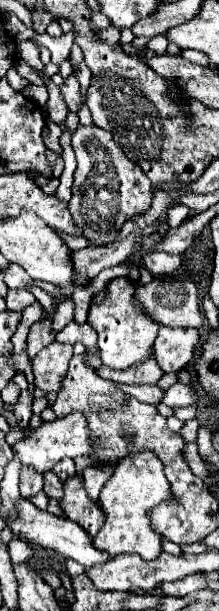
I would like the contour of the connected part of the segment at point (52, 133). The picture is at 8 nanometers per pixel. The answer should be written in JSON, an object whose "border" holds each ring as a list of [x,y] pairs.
{"border":[[[47,120],[47,122],[45,122],[45,128],[43,128],[43,142],[45,142],[45,146],[47,146],[47,148],[51,148],[53,152],[57,150],[57,152],[61,154],[59,136],[61,136],[61,128],[59,128],[55,122]]]}

